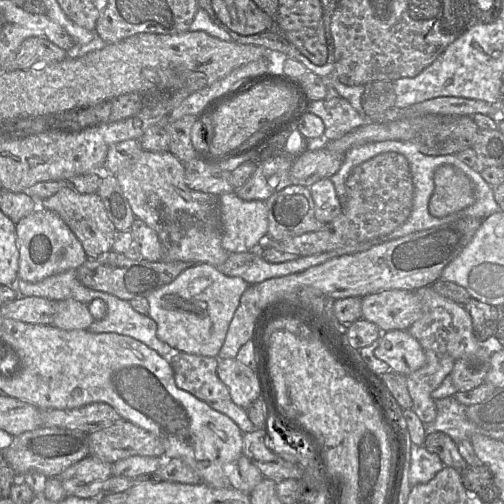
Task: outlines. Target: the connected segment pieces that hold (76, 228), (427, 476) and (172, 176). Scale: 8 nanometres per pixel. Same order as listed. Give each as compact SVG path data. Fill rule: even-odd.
M64 184L59 192L39 201L38 209L56 213L82 244L87 258L94 258L111 251L116 229L109 219L105 206L97 193L81 194Z
M412 444L410 450L409 483L411 488L429 482L445 466L439 456L421 445Z
M143 150L139 157L115 175L135 218L142 220L158 235L163 248L163 260L207 263L218 267L229 256L221 244L222 227L219 218L219 196L190 189L185 184L184 164L170 151Z

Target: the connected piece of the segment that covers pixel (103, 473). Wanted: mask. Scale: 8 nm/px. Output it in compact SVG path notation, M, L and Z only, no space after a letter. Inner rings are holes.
M88 455L56 476L66 495L98 498L105 482L112 476L112 464Z

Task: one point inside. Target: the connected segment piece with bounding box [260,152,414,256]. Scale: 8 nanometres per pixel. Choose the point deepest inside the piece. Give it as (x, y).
(379, 192)

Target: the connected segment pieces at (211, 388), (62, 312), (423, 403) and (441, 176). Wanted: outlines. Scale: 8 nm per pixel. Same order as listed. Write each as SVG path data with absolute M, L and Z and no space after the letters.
M180 351L169 357L177 387L204 402L230 399L229 389L217 374L218 361L217 357Z
M72 299L55 301L51 325L62 330L89 330L94 322L88 304Z
M424 350L426 362L420 369L406 376L412 410L424 424L436 418L435 400L431 393L450 374L455 360L447 354Z
M442 165L434 173L434 190L429 201L429 213L445 217L459 212L475 202L471 180L458 168Z

